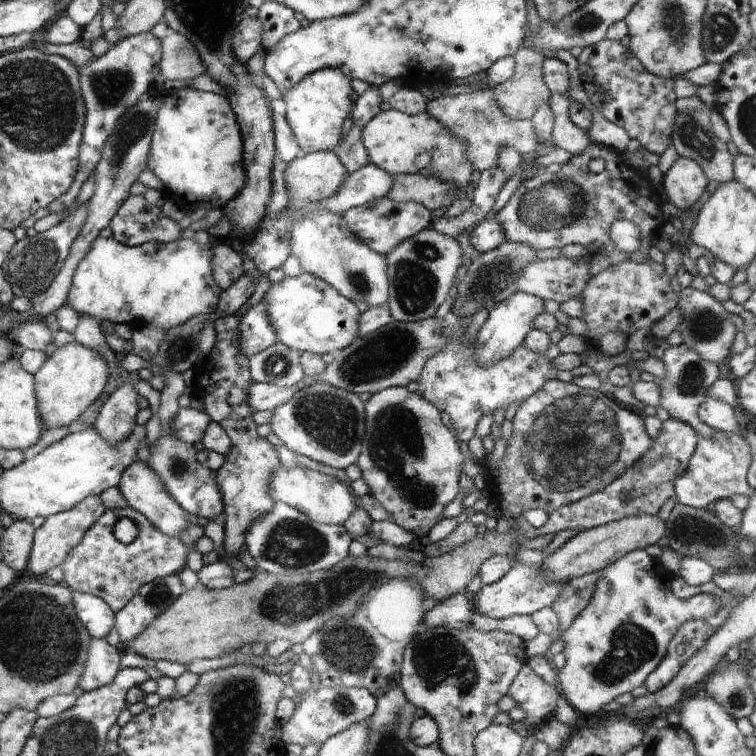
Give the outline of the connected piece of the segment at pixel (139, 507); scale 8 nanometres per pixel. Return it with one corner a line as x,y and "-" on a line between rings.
134,461
124,469
117,486
126,499
128,507
143,514
161,533
180,539
181,532
188,521
184,517
183,508
165,491
160,477
143,461

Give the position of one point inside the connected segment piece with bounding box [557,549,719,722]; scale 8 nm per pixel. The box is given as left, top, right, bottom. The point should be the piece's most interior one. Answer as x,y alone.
622,634

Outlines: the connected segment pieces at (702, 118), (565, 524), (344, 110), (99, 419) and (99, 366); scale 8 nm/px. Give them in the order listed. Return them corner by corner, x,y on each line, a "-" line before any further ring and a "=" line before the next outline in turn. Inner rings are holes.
705,106
688,112
677,110
671,134
671,144
678,156
692,159
700,165
706,178
716,180
719,186
733,178
733,156
728,153
726,143
714,136
710,123
710,110
=
668,418
662,423
660,434
651,441
650,448
604,490
585,496
578,502
561,506
551,516
548,515
546,523
541,527
534,527
522,514
514,522
520,527
521,534
525,538
536,538
548,534
555,535
568,528
582,532
626,517
657,516
668,498
675,495
674,479
687,471
688,461
696,450
699,437
690,425
=
323,68
305,76
283,93
285,117
303,154
330,151
339,143
342,124
353,110
351,82
339,68
=
123,373
123,383
101,404
93,422
93,429
102,440
116,446
130,436
136,426
139,394
=
72,342
57,348
34,375
39,414
46,430
69,427
78,421
83,412
102,394
109,379
109,370
107,362
96,351

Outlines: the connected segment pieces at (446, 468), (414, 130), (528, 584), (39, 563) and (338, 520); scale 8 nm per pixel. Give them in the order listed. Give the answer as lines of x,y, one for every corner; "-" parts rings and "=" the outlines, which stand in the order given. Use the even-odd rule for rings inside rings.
407,386
390,387
381,390
380,392
373,394
365,403
365,435
361,444
361,453
356,462
358,468
362,471
361,478
369,489
368,494
374,496
374,498
376,498
376,500
378,500
378,502
386,509
386,512
388,512
388,520
397,524
400,528
407,530
409,533
414,533
416,537
426,536
430,528
443,519
442,510
456,498
456,494
461,490
458,482
463,467
464,456
460,451
457,435
442,423
440,420
440,413
441,412
436,406
431,402
428,402
425,398
422,398
418,392
413,393
408,391
=
396,109
380,111
361,130
361,139
370,163
385,170
389,175
416,173
440,178
455,184
461,193
468,193
473,186
470,175
474,168
467,157
466,143
427,112
407,115
-
426,152
434,154
434,161
424,168
418,168
416,158
=
517,561
514,562
514,566
510,567
500,580
489,585
484,585
477,592
474,605
476,612
493,619
505,619
514,615
530,616
542,607
550,607
563,586
546,583
541,578
540,573
537,572
537,566
=
99,496
86,497
70,510
59,512
52,517
46,517
44,524
36,529
34,548
31,550
28,570
35,576
46,574
50,568
61,566
68,558
72,549
82,540
87,530
104,514
105,508
=
281,464
277,466
271,480
271,497
274,501
285,502
309,519
325,525
342,525
358,503
348,485
336,477
304,467
285,467

